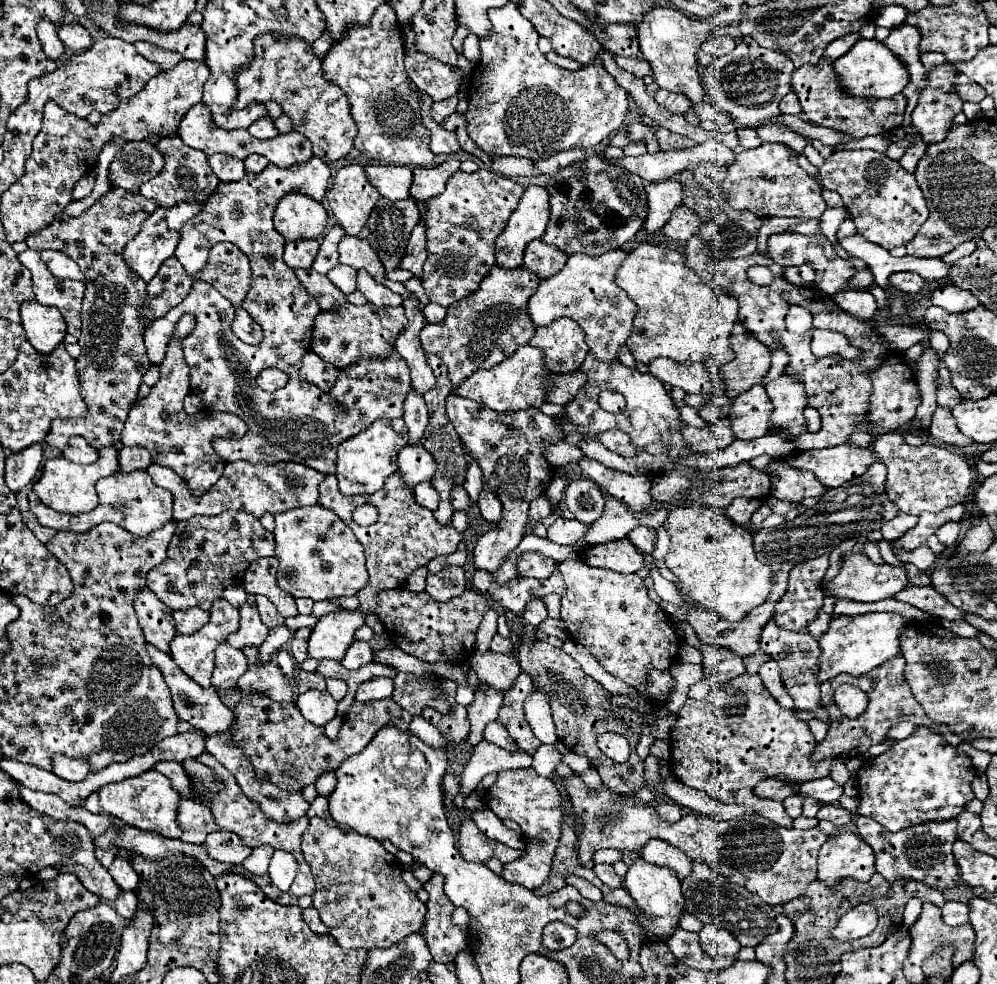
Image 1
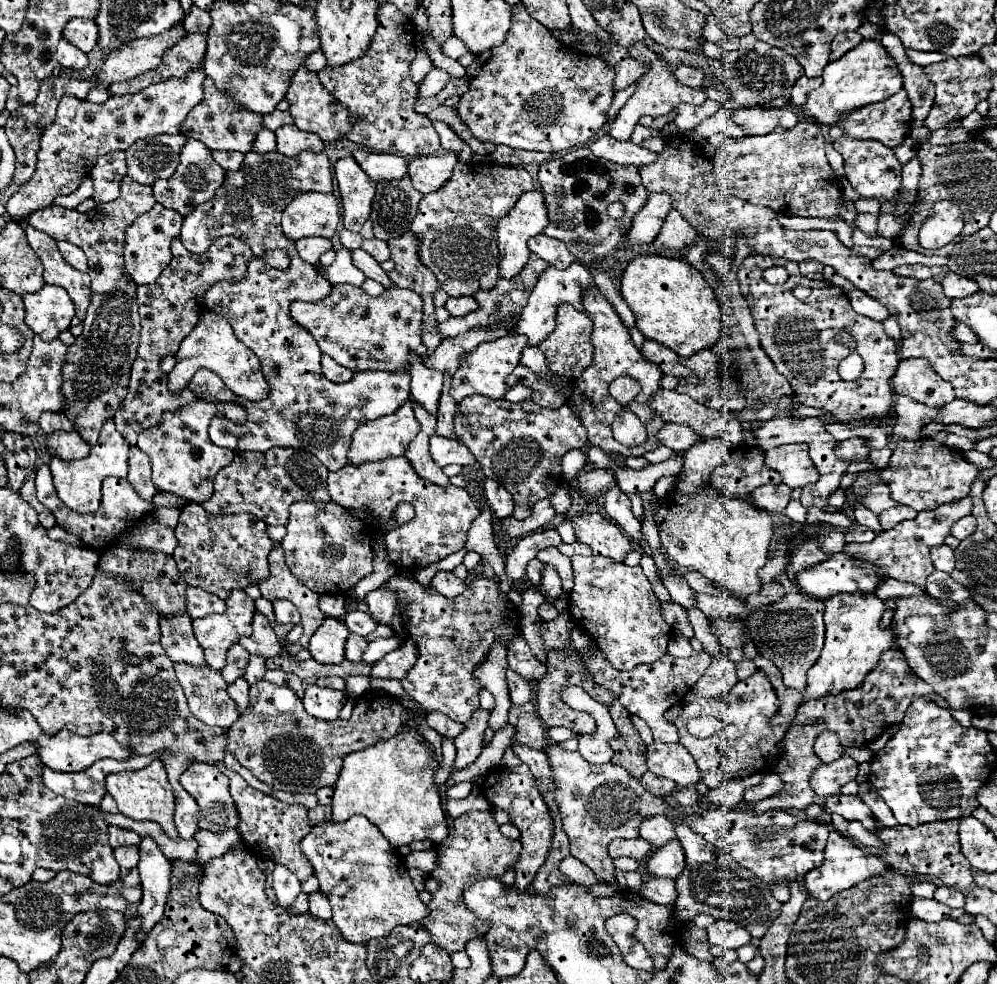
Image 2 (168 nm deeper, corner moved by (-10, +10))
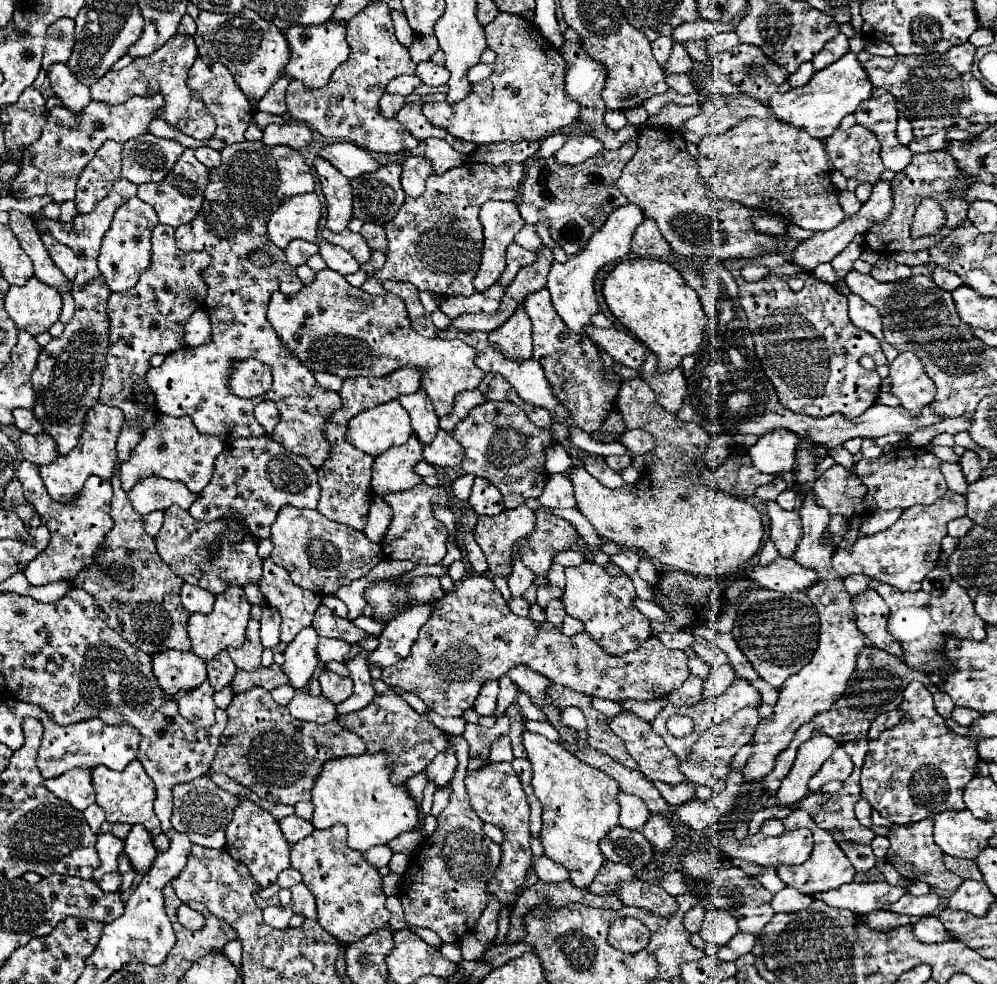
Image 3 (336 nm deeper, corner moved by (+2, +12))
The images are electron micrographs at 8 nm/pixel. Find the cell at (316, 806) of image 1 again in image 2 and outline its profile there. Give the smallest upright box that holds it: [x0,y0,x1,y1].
[309,806,331,826]

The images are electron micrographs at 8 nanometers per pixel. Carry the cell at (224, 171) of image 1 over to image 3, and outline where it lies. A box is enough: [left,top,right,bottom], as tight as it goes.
[195,148,221,168]

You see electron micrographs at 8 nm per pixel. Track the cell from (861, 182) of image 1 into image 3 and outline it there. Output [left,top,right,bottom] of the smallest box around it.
[825,124,885,184]

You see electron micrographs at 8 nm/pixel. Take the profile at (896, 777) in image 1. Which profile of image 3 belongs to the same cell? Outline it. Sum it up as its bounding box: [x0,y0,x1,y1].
[861,682,979,824]

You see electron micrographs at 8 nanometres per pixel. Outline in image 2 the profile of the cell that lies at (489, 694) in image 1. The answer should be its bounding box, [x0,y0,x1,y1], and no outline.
[453,708,489,770]

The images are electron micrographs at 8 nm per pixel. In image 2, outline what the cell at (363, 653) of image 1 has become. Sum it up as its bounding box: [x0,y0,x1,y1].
[345,634,367,662]

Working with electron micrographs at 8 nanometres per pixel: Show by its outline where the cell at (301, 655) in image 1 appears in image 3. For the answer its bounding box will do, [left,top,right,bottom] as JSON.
[259,558,321,644]

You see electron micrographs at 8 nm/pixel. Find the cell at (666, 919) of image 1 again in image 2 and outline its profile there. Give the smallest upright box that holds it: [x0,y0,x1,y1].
[647,840,685,880]

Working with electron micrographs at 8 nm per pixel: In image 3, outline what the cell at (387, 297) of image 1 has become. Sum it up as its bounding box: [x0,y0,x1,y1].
[319,242,361,274]

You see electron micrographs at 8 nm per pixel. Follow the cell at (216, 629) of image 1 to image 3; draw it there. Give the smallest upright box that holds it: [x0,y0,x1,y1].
[187,586,251,662]

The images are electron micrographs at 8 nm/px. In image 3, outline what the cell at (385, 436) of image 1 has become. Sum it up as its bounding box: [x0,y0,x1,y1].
[345,400,413,456]

